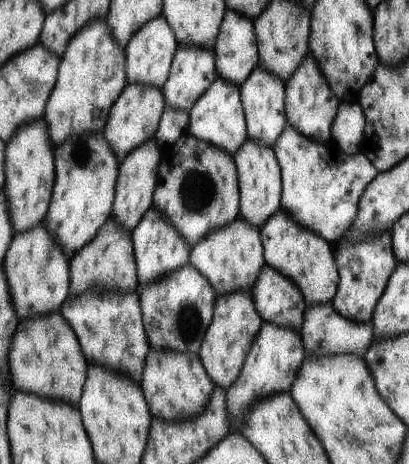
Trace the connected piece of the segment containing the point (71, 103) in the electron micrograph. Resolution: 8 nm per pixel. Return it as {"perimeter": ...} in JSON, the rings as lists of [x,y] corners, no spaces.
{"perimeter":[[[95,18],[79,28],[61,57],[59,80],[56,80],[46,104],[44,119],[54,148],[71,136],[77,138],[87,132],[102,132],[111,107],[126,84],[125,49],[113,38],[107,19]]]}

